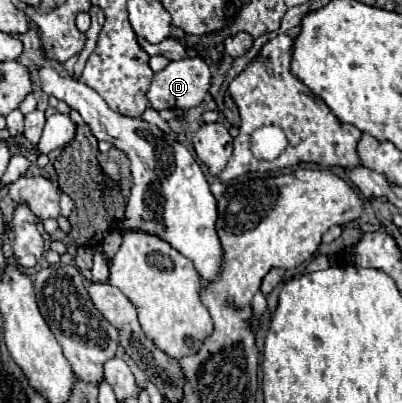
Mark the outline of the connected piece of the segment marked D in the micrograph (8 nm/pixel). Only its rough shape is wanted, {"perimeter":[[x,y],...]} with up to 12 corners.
{"perimeter":[[201,58],[155,72],[151,108],[199,106],[211,86]]}

